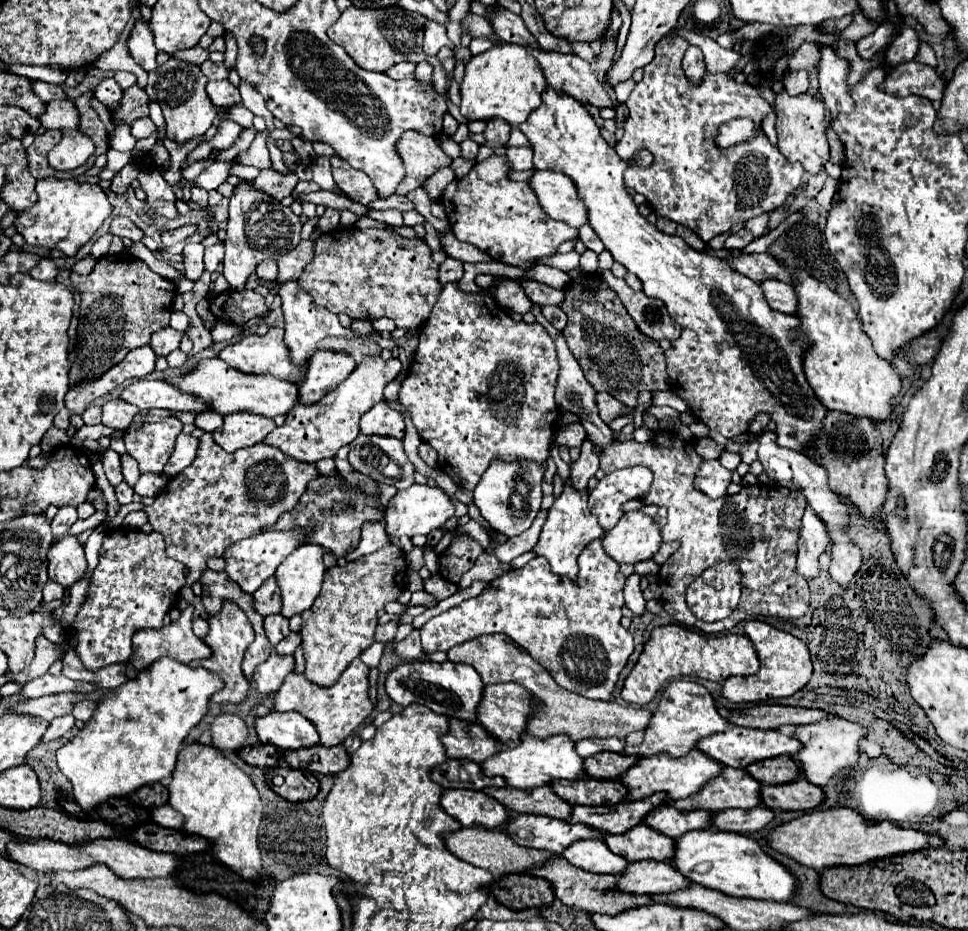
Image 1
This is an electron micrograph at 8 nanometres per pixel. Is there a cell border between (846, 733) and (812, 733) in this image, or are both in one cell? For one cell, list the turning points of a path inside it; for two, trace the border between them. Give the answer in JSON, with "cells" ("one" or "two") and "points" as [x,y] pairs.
{"cells":"one","points":[[829,737]]}

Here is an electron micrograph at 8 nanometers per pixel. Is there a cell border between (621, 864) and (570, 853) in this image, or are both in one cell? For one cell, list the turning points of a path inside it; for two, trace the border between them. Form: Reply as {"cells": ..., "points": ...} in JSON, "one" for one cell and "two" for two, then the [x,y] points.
{"cells":"one","points":[[581,854]]}

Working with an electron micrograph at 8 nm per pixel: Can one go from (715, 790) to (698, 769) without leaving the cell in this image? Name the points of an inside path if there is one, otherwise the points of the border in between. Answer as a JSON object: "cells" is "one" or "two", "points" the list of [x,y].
{"cells":"two","points":[[669,800],[680,800],[700,792],[707,785],[707,782],[718,778],[726,767]]}

